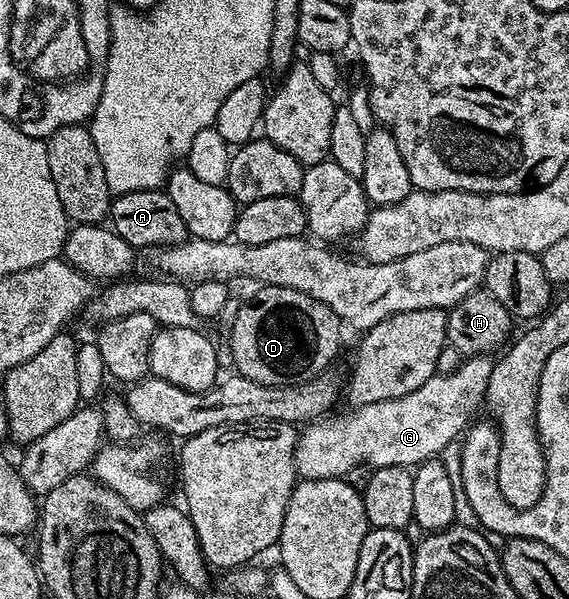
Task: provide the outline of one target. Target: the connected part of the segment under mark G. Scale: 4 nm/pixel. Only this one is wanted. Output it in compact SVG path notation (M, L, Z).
M488 355L470 356L462 359L458 368L446 376L432 376L419 390L403 394L403 398L391 398L387 402L362 404L354 407L346 416L330 415L310 423L297 437L295 466L301 480L318 480L319 478L345 478L350 470L360 464L373 468L383 466L418 466L419 464L440 457L441 451L451 441L458 439L470 427L473 415L482 411L485 404L487 382L491 382L494 361Z

